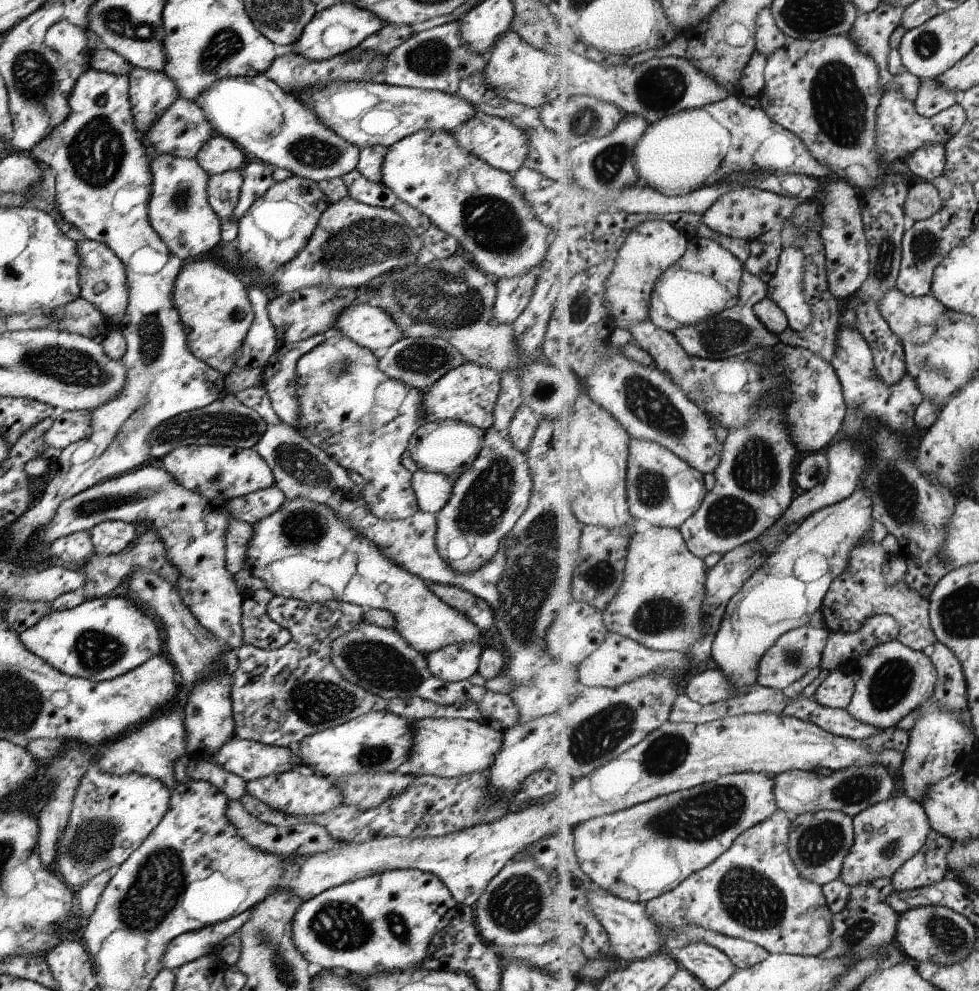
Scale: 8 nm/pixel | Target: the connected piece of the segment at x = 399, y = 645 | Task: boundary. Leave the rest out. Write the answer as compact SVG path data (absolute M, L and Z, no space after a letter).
M362 620L356 629L337 637L330 645L330 649L331 662L345 680L382 699L419 697L444 707L471 701L478 706L484 719L491 723L499 723L503 729L519 724L518 710L509 695L474 685L468 679L445 682L433 676L426 665L426 658L413 650L393 627L378 627L365 624Z

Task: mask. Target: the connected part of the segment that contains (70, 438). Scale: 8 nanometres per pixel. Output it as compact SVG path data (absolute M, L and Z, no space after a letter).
M58 411L51 428L43 435L45 444L57 450L63 450L68 444L87 438L92 433L90 427L90 412Z

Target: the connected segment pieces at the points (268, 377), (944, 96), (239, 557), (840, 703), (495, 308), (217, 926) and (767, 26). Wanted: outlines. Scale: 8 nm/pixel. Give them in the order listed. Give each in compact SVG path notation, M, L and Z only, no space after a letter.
M327 334L315 335L291 345L279 342L267 358L264 369L265 392L277 421L295 427L299 420L299 403L296 397L296 362L308 350L317 346Z
M924 79L919 87L918 97L915 102L916 111L924 117L932 117L937 112L947 110L960 96L948 91L943 85L933 79Z
M228 517L228 527L224 538L224 557L226 569L233 575L244 568L246 550L252 535L251 526L233 517Z
M843 673L830 674L813 694L819 704L836 709L847 709L853 700L856 682Z
M537 268L495 280L496 297L492 304L492 324L512 323L529 302L536 283Z
M251 909L241 911L238 915L212 923L211 926L199 927L172 938L162 954L163 969L173 972L182 964L198 959L203 955L211 955L213 950L230 934L237 932L247 919L251 918Z
M767 7L759 13L756 30L756 48L767 58L786 45L790 38L781 30L773 9Z

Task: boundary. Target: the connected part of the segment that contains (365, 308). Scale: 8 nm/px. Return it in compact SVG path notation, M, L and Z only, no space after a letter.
M359 303L348 306L336 320L333 330L342 332L348 339L355 344L368 348L369 350L377 350L377 348L389 348L394 342L405 338L403 329L392 321L390 314L387 314L382 308L373 307L367 303Z

